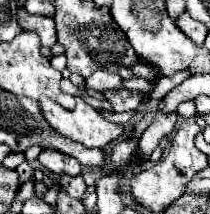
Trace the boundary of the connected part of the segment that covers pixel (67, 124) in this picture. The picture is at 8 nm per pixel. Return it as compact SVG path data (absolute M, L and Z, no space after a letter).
M41 97L39 107L51 129L85 147L97 147L97 149L107 147L123 133L121 125L105 121L81 97L77 97L77 107L73 111L63 109L59 103L51 101L49 97Z

